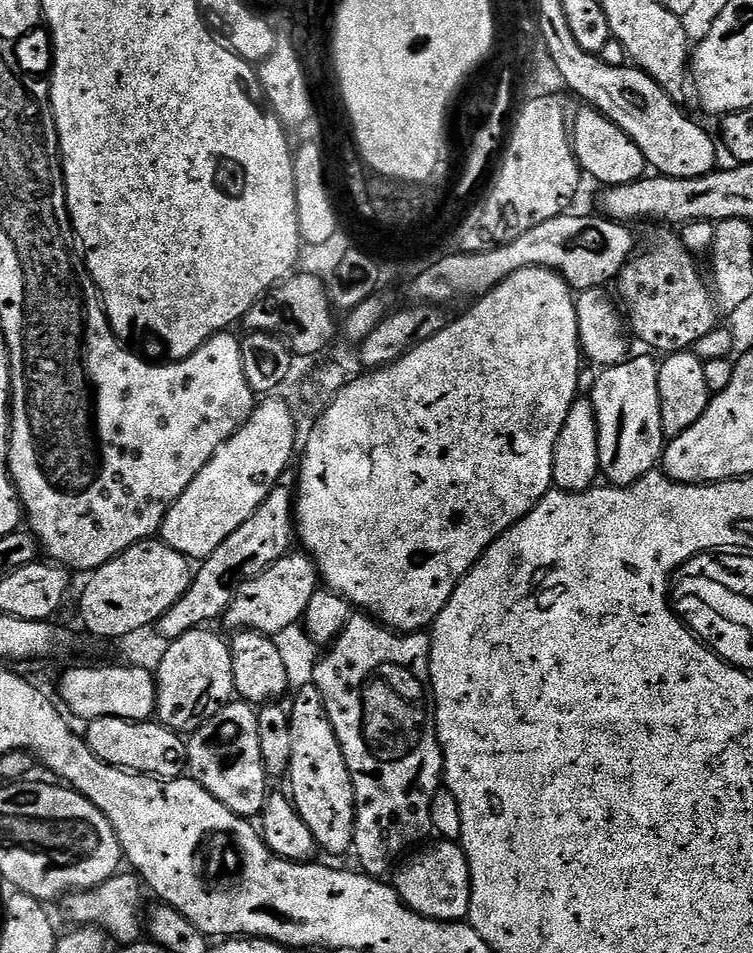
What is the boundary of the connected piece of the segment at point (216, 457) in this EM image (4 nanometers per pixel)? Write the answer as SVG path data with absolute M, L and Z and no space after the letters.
M264 398L257 403L248 421L231 438L222 442L218 450L214 450L210 462L202 466L198 478L186 486L184 493L164 515L164 521L160 523L159 539L178 550L178 554L188 557L189 561L207 560L210 554L214 554L214 550L218 550L218 546L222 546L222 542L226 542L226 538L230 538L230 534L234 534L234 530L238 530L238 526L242 526L242 522L246 522L246 518L250 518L250 514L254 514L254 510L258 510L258 506L262 506L262 502L266 502L270 490L281 483L283 476L280 475L287 470L292 460L292 451L295 448L297 451L298 440L296 444L296 420L292 417L291 406L284 400L274 399Z

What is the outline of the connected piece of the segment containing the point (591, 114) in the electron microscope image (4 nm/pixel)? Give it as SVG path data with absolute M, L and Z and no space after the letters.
M593 107L581 108L581 112L577 116L575 113L570 124L572 150L576 154L576 160L580 163L581 173L585 177L593 176L600 186L632 184L635 180L645 179L646 163L642 150L635 145L634 141L610 118L603 116Z

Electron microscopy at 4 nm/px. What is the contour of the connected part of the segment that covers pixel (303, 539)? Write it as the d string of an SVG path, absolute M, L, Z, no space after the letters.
M527 268L510 274L502 283L487 292L485 296L475 301L476 305L469 310L465 316L460 316L456 321L445 323L444 328L438 334L434 334L426 342L414 346L408 350L402 358L398 358L392 364L384 368L373 368L365 371L365 376L349 379L348 385L330 402L330 406L320 416L315 417L312 433L308 441L303 441L304 457L300 460L300 485L297 483L294 488L294 532L298 537L298 544L307 555L311 556L316 563L316 570L323 587L334 592L342 599L347 600L353 609L367 614L380 621L386 628L392 629L397 634L411 634L427 629L438 614L450 602L450 594L460 584L460 579L473 568L478 562L480 555L495 542L502 533L514 527L519 520L526 515L533 506L553 487L552 463L554 462L554 446L558 442L558 434L562 430L562 422L566 422L566 414L570 414L570 406L578 399L578 374L582 367L582 353L579 338L579 318L577 316L577 301L574 299L573 289L569 288L557 272L551 272L548 268Z

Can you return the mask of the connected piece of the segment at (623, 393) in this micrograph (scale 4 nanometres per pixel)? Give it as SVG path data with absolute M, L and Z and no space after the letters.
M651 355L636 356L605 367L599 373L590 399L598 422L598 458L605 480L612 486L633 484L661 463L666 437L658 398L657 361Z

